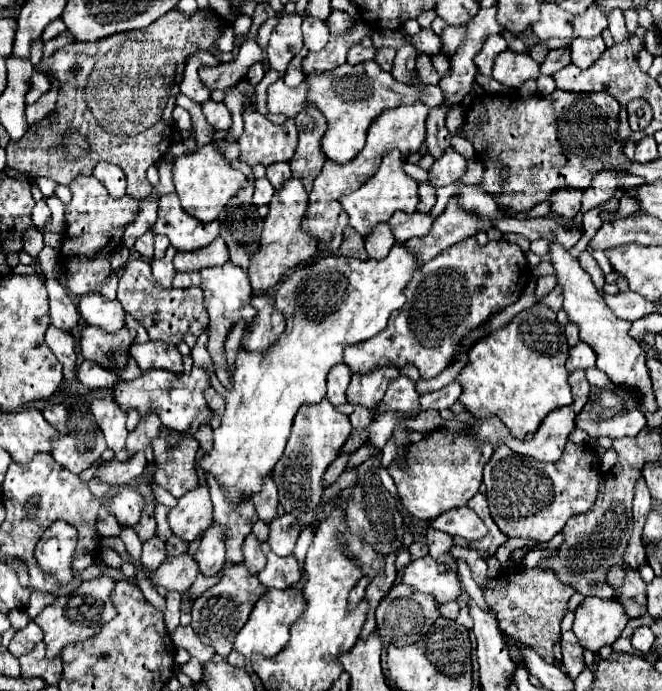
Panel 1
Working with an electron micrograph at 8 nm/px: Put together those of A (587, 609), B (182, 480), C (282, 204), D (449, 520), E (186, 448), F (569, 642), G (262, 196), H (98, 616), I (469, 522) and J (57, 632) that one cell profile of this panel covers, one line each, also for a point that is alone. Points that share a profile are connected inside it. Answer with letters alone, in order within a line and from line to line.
A
B E
C
D I
F
G
H J

